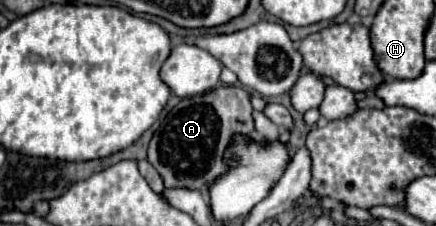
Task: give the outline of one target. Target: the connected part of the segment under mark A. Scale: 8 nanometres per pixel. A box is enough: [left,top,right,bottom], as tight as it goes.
[147,84,263,190]

